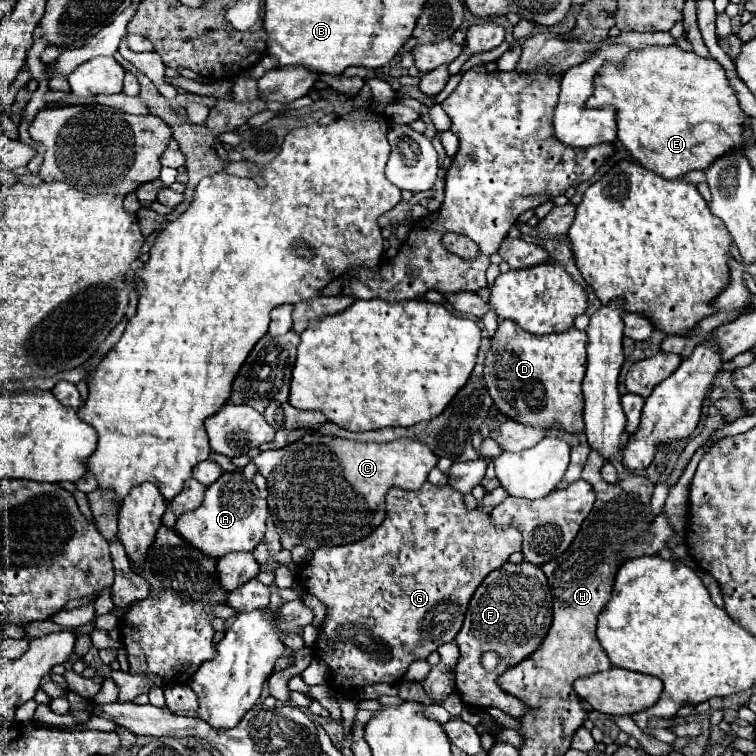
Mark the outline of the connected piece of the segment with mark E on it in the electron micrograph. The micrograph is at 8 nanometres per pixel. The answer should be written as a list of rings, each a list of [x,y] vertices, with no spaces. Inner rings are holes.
[[[674,45],[636,49],[626,57],[622,67],[602,67],[588,107],[604,105],[618,109],[618,141],[622,141],[642,167],[664,179],[678,179],[696,169],[706,171],[718,157],[746,147],[744,127],[748,125],[748,115],[740,109],[740,101],[734,87],[728,83],[726,71],[718,61],[702,59],[696,53],[682,51]]]

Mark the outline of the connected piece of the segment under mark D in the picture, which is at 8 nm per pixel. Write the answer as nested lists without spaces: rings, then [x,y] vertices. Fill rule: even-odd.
[[[502,321],[490,341],[484,363],[484,381],[496,409],[518,423],[550,429],[558,425],[568,433],[582,433],[582,379],[586,373],[588,335],[572,327],[566,333],[530,335],[516,323]]]

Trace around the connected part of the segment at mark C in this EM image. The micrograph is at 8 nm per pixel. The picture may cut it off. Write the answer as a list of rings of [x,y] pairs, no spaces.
[[[306,435],[302,437],[300,441],[292,443],[290,447],[284,447],[284,449],[276,449],[276,451],[264,451],[260,453],[254,463],[258,465],[258,473],[266,479],[268,483],[268,509],[270,509],[270,515],[274,519],[274,525],[276,525],[276,531],[280,533],[280,543],[282,543],[282,549],[292,549],[296,545],[304,545],[308,549],[318,549],[318,547],[324,547],[324,545],[346,545],[346,543],[354,543],[354,541],[360,541],[364,537],[368,537],[382,521],[384,521],[384,495],[388,493],[390,487],[400,487],[400,489],[408,489],[408,491],[416,491],[422,487],[422,483],[428,479],[428,473],[432,467],[436,467],[438,463],[438,457],[424,445],[424,443],[416,443],[414,439],[396,439],[396,441],[390,441],[390,443],[358,443],[358,441],[350,441],[350,439],[336,439],[336,437],[322,437],[322,435]]]

